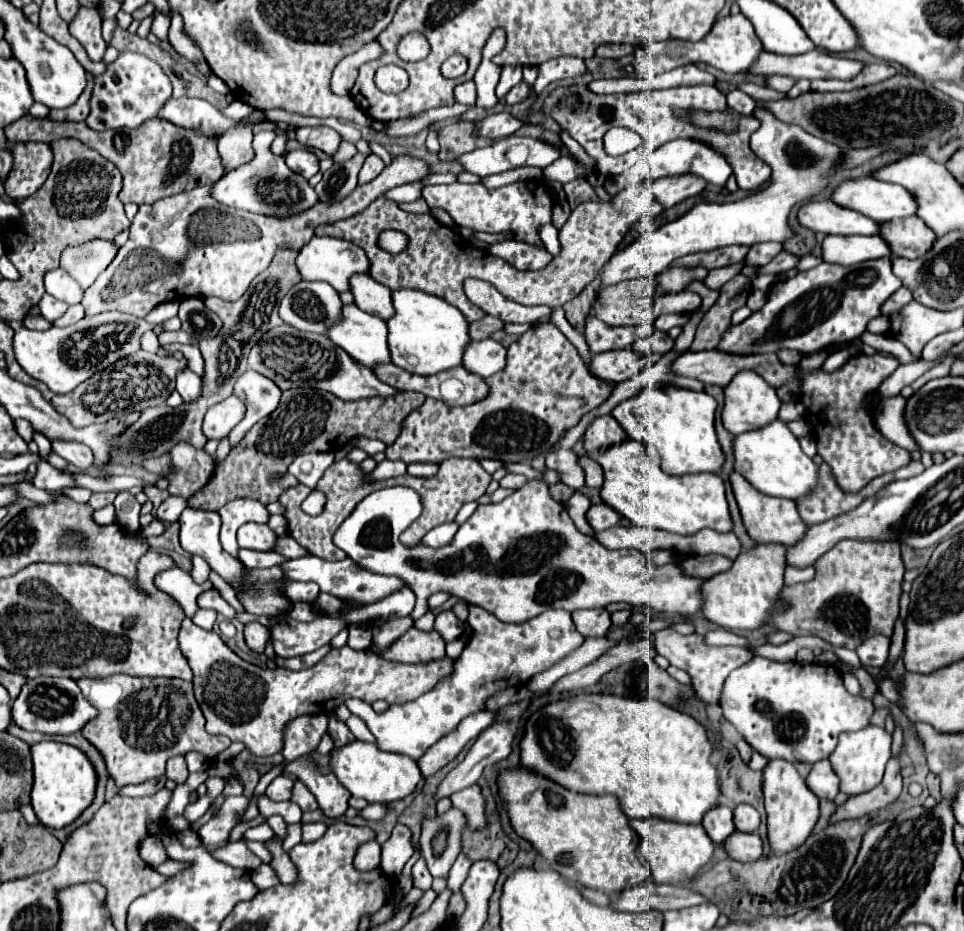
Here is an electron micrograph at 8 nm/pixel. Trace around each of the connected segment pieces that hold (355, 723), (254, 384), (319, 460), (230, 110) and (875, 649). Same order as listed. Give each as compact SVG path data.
M350 716L350 718L346 720L346 726L348 726L348 730L350 730L358 740L364 740L364 742L376 742L376 738L372 736L372 732L368 730L368 726L366 726L360 718Z
M248 370L244 376L240 376L240 380L236 382L234 396L240 396L240 400L244 400L246 416L228 436L232 448L236 448L242 442L244 432L248 432L260 418L276 410L280 402L280 394L282 390L266 376L260 376L258 372Z
M308 452L294 458L288 472L298 478L300 484L306 484L311 489L316 488L324 470L334 462L334 452Z
M236 99L226 109L224 109L222 113L226 117L239 120L246 117L254 110L255 108L253 108L249 104L242 102L242 100Z
M872 636L872 638L868 638L864 644L860 644L856 648L856 654L858 654L858 658L860 658L864 668L868 668L868 666L880 668L880 666L886 664L888 646L890 646L890 638L886 638L886 636Z

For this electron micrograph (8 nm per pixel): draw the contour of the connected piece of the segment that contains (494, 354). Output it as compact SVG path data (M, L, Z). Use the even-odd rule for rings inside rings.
M492 338L472 340L462 354L462 364L468 372L488 378L506 368L506 348Z

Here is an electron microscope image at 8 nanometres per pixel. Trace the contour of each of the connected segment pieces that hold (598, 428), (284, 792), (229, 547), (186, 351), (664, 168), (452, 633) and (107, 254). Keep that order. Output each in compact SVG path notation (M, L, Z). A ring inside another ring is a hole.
M598 416L590 422L590 426L584 432L584 448L590 456L596 456L596 452L612 446L612 444L620 444L624 442L626 432L624 428L620 428L620 424L610 416Z
M278 776L270 782L270 786L266 788L266 796L274 802L280 802L280 800L290 800L290 792L292 792L292 784L294 780L286 778L286 776Z
M236 498L228 504L224 504L218 510L218 514L222 520L220 544L236 560L238 560L238 544L236 544L238 528L246 522L268 524L268 520L270 520L270 512L266 510L266 506L260 504L258 500L250 500L250 498Z
M173 343L163 345L162 347L170 354L175 351L182 352L184 358L188 360L188 368L190 368L192 372L198 372L198 376L200 376L200 372L204 370L204 360L198 345Z
M678 138L660 146L648 156L648 168L652 178L696 172L716 186L724 186L732 174L732 168L724 154L706 142L688 138Z
M444 610L436 616L436 624L434 628L440 632L440 636L446 640L446 642L452 642L452 640L458 640L464 632L464 622L460 622L450 610Z
M94 240L76 248L66 248L64 256L60 260L60 266L74 274L82 286L88 286L98 278L98 274L112 262L116 256L116 246L114 242L104 242L104 240ZM82 258L82 260L78 260Z

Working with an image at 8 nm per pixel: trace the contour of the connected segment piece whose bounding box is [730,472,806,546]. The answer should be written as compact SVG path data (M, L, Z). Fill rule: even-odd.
M732 472L732 474L730 474L730 484L732 484L734 496L736 496L740 514L742 514L744 528L748 530L748 536L750 536L754 542L758 542L758 544L778 542L778 544L784 544L784 546L792 546L792 544L796 544L796 542L804 536L806 526L804 526L804 522L800 520L800 514L798 514L798 510L796 510L796 502L794 502L794 500L766 496L766 494L758 492L758 490L756 490L744 476L740 476L738 472Z

